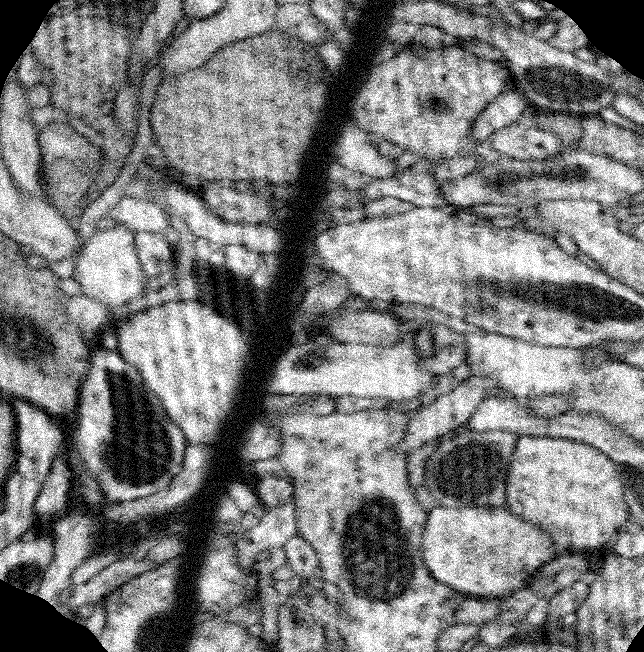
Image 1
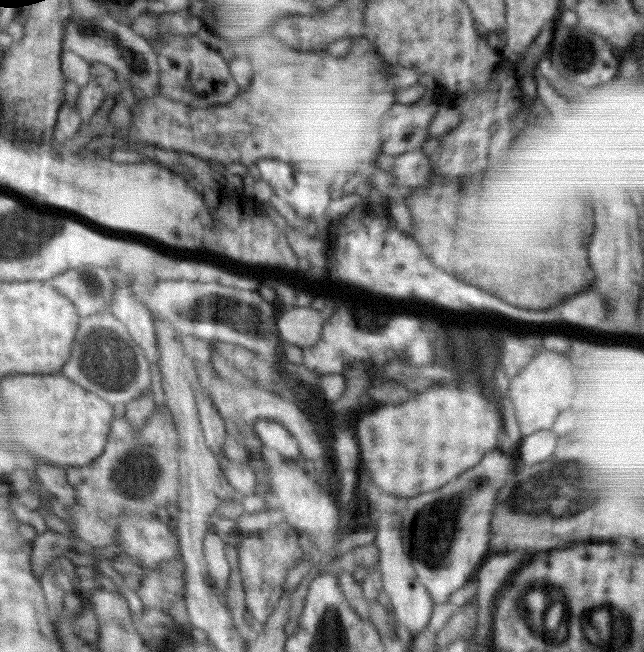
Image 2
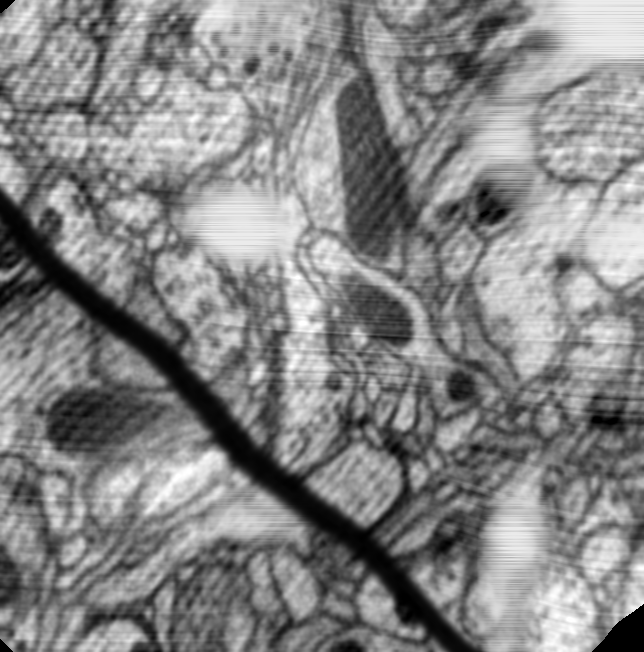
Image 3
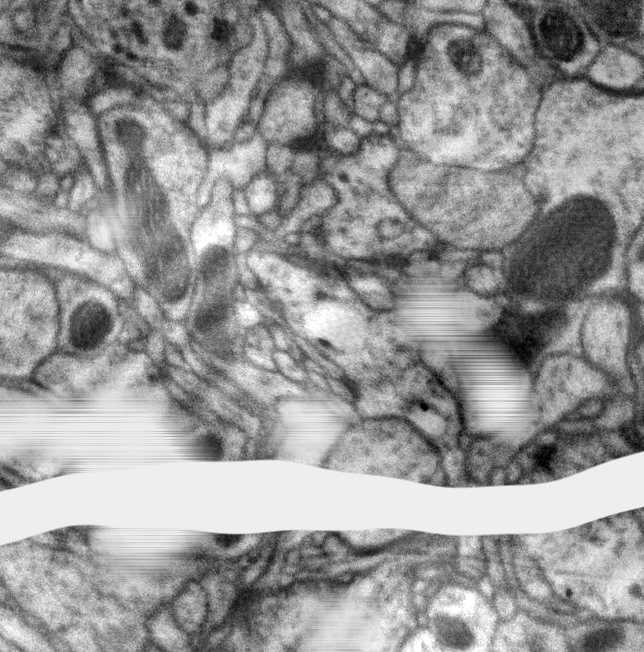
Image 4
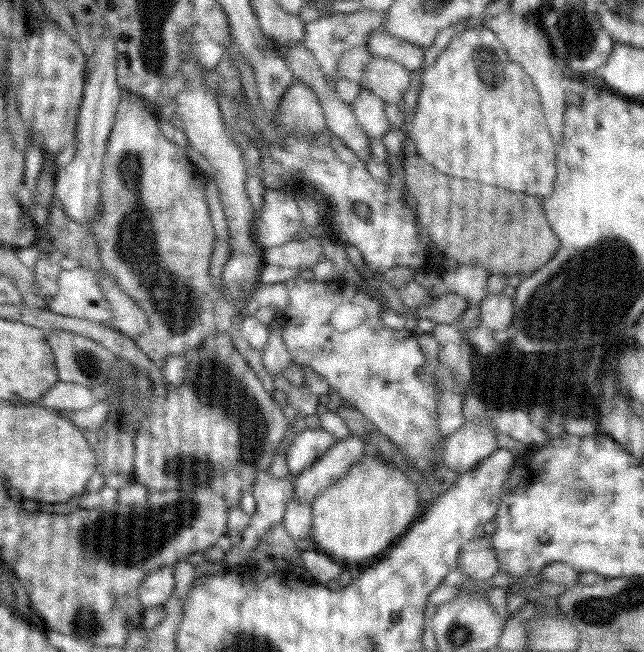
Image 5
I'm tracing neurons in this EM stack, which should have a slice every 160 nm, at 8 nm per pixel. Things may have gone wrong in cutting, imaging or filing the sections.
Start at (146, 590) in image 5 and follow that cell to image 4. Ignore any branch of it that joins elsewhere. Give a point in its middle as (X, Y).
(193, 607)

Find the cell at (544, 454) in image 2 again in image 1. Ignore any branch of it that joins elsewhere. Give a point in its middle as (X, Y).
(86, 315)

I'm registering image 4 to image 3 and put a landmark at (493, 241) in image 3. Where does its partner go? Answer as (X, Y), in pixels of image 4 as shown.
(118, 339)

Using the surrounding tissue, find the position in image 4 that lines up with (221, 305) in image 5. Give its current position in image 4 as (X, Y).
(198, 275)

